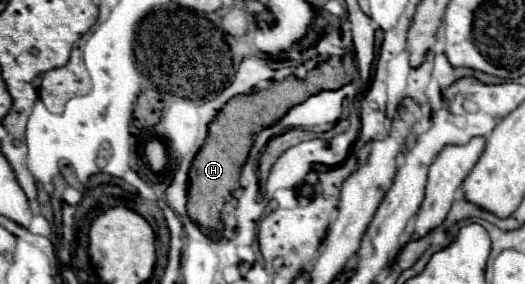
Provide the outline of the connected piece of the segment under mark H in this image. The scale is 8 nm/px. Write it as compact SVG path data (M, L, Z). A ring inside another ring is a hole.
M345 53L339 59L339 67L337 67L337 61L329 61L329 63L335 67L331 67L331 65L319 67L317 65L305 79L287 77L283 81L271 83L267 89L261 89L261 91L251 93L251 95L239 95L239 97L233 97L231 101L225 103L225 107L219 111L217 119L209 125L209 137L207 137L205 145L199 149L197 157L193 159L193 165L189 171L187 213L195 225L199 225L203 229L219 229L221 227L219 211L225 205L225 201L229 199L231 191L239 189L241 167L247 159L253 137L261 129L279 121L279 117L283 117L283 113L287 113L287 109L291 109L291 105L303 103L313 93L323 91L323 89L339 89L347 81L357 79L357 69L353 65L351 53ZM317 73L319 73L319 89L317 89L317 81L315 81Z

